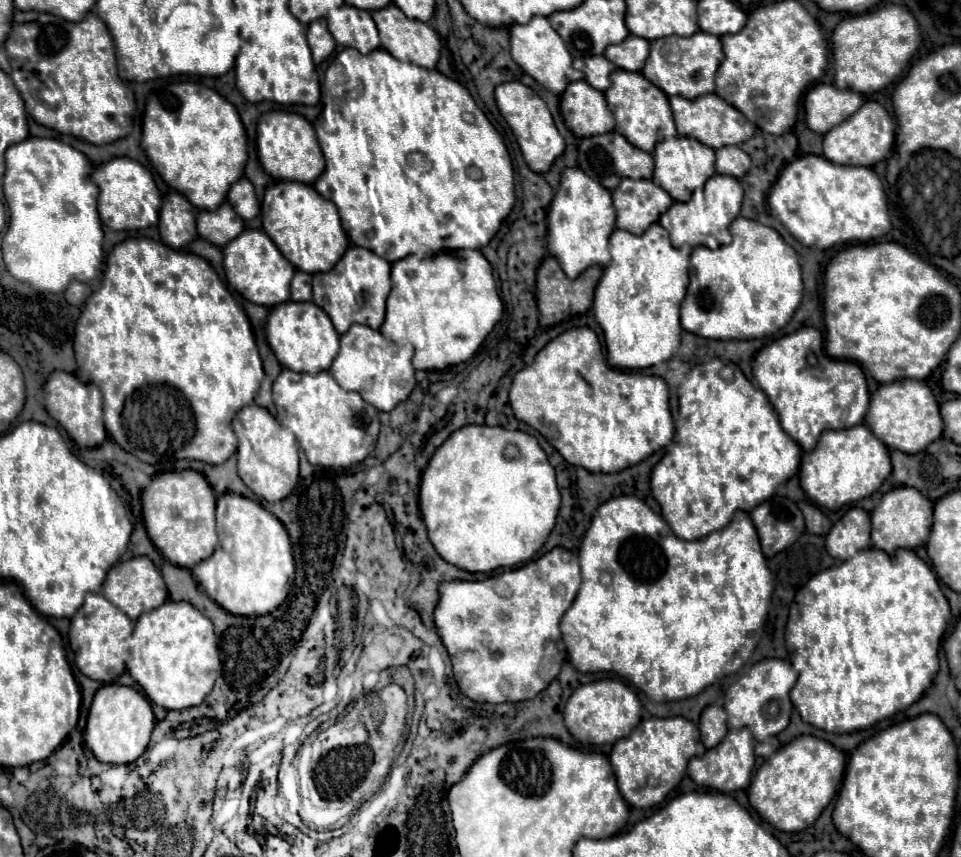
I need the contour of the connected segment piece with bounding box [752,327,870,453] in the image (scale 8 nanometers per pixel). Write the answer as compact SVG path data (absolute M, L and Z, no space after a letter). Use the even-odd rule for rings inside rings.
M802 327L766 345L752 363L756 385L768 395L780 413L782 429L802 447L812 451L820 433L826 429L848 429L860 425L868 411L870 395L864 371L856 363L832 361L826 357L822 333ZM814 354L814 367L810 355Z

